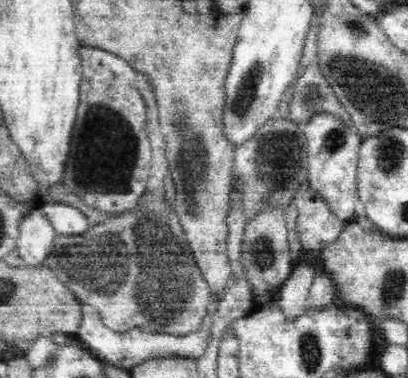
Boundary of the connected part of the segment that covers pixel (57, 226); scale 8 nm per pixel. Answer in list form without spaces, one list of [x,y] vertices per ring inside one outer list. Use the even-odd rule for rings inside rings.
[[[41,201],[39,212],[57,236],[75,235],[88,226],[85,216],[79,210],[65,204]]]

